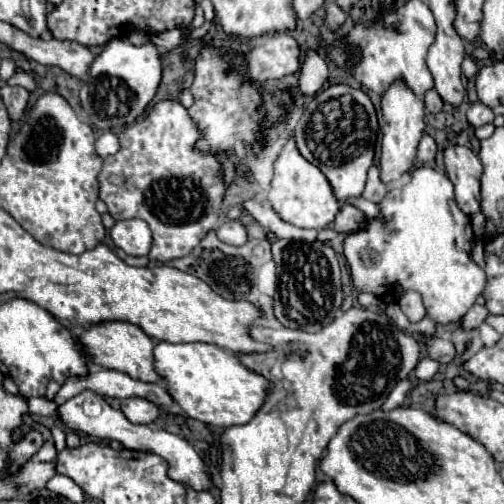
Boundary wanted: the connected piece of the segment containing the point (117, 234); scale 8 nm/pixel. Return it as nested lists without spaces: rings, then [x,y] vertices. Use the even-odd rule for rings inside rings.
[[[119,220],[109,230],[113,242],[117,248],[121,248],[125,254],[131,256],[147,256],[151,250],[151,230],[149,226],[139,220]]]

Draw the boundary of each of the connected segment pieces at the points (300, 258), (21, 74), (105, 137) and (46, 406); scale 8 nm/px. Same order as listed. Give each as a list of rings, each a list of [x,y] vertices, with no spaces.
[[[277,240],[273,242],[273,260],[279,274],[279,294],[275,296],[277,320],[287,328],[305,332],[317,332],[329,324],[343,300],[335,250],[319,240]]]
[[[20,70],[16,72],[8,81],[8,85],[10,86],[23,86],[29,92],[33,92],[36,89],[36,83],[35,80],[31,74],[31,72],[26,72],[23,70]]]
[[[103,132],[97,140],[95,140],[95,152],[105,158],[105,156],[111,156],[119,150],[119,142],[117,142],[117,136],[113,132]]]
[[[45,397],[28,398],[26,401],[30,413],[45,417],[56,416],[58,405],[55,402],[49,401]]]

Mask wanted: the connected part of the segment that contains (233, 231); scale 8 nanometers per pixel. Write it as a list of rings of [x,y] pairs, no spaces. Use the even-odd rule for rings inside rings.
[[[227,220],[223,222],[221,226],[217,226],[215,230],[217,238],[225,244],[231,244],[231,246],[241,246],[247,242],[247,230],[243,224],[239,224],[237,220]]]

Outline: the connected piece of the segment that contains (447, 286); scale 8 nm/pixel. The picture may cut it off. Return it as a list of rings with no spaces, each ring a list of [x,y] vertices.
[[[427,166],[413,170],[405,186],[391,188],[389,194],[383,198],[383,202],[379,202],[379,218],[369,218],[363,228],[345,236],[343,254],[349,264],[355,288],[359,292],[371,292],[379,298],[389,296],[391,300],[399,300],[407,290],[415,290],[423,296],[427,316],[433,322],[441,326],[459,322],[487,286],[485,270],[477,266],[471,258],[471,246],[467,234],[469,224],[471,220],[467,214],[459,210],[453,194],[453,184],[445,174]]]

